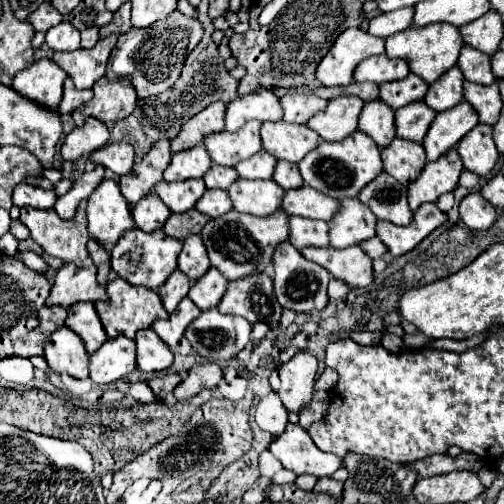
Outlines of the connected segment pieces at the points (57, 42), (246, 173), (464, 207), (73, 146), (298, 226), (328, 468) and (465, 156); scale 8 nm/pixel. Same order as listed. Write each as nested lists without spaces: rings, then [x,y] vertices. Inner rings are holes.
[[[62,20],[46,32],[46,44],[52,50],[76,50],[80,48],[80,32],[68,20]]]
[[[260,150],[252,158],[246,158],[244,162],[238,162],[236,170],[238,170],[240,178],[248,178],[248,180],[262,178],[262,180],[266,180],[266,178],[272,178],[276,162],[278,160],[272,154],[268,154],[266,150]]]
[[[468,194],[460,202],[460,218],[472,230],[488,230],[498,218],[496,208],[480,194]]]
[[[86,118],[84,126],[74,128],[62,144],[62,158],[64,160],[78,160],[82,154],[90,154],[92,150],[98,150],[100,146],[108,144],[110,134],[104,122],[96,118]]]
[[[290,216],[290,242],[298,250],[304,246],[328,246],[328,224],[302,216]]]
[[[290,424],[284,434],[280,434],[270,444],[270,452],[282,462],[286,470],[292,470],[294,474],[330,476],[342,466],[340,456],[322,452],[312,442],[310,434],[298,424]]]
[[[486,124],[474,126],[474,130],[458,142],[456,150],[464,162],[464,168],[478,176],[486,176],[500,156],[492,140],[492,126]]]

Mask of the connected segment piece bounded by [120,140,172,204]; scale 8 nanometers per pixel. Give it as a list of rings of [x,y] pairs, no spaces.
[[[168,140],[154,142],[152,150],[148,150],[148,154],[144,154],[144,158],[134,164],[132,172],[124,174],[124,178],[120,178],[122,196],[130,204],[136,204],[142,196],[152,192],[154,184],[158,184],[162,180],[162,172],[168,166],[170,158],[172,158],[170,142]]]

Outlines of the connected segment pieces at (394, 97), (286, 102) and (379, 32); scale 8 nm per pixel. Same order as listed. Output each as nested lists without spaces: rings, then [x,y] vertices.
[[[410,72],[408,78],[402,78],[400,82],[380,84],[380,100],[396,110],[410,102],[422,100],[426,90],[428,90],[428,84],[420,76]]]
[[[304,92],[284,94],[280,102],[284,108],[284,120],[296,124],[306,124],[310,116],[324,110],[328,104],[324,98],[318,98],[314,94],[304,94]]]
[[[400,8],[396,12],[378,14],[368,22],[368,34],[388,38],[388,36],[412,26],[412,16],[414,16],[412,8]]]

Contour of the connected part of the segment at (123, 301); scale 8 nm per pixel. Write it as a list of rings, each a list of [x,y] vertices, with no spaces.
[[[116,278],[116,280],[108,282],[106,292],[108,292],[108,300],[96,302],[94,306],[96,306],[96,312],[98,312],[100,320],[102,320],[102,326],[104,326],[106,334],[110,338],[116,338],[120,334],[128,336],[128,338],[134,338],[134,334],[138,330],[148,328],[154,320],[168,318],[168,312],[164,310],[162,300],[154,290],[148,290],[144,286],[132,286],[132,284],[124,282],[122,278]]]

